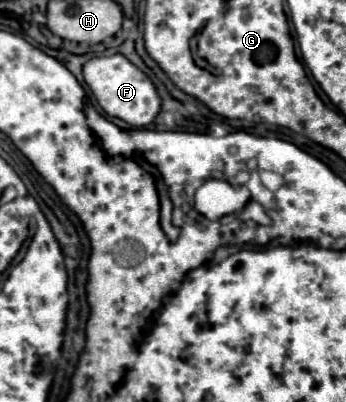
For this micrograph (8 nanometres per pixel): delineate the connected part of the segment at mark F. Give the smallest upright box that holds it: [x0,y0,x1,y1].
[83,54,161,128]

